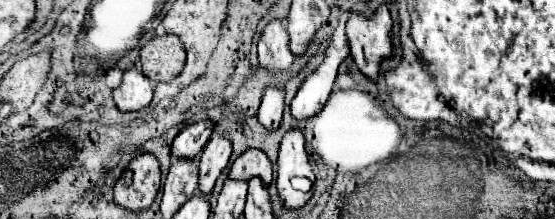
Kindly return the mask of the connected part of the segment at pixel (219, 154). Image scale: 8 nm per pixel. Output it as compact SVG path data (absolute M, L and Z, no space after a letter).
M212 136L202 150L198 162L198 190L202 196L210 196L218 176L226 168L232 154L232 144L226 138Z

